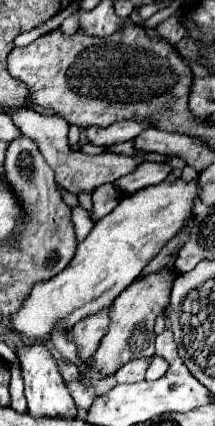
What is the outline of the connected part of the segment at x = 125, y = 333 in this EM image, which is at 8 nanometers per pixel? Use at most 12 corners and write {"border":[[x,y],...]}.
{"border":[[175,272],[135,280],[109,310],[109,330],[79,378],[155,356],[153,326]]}

